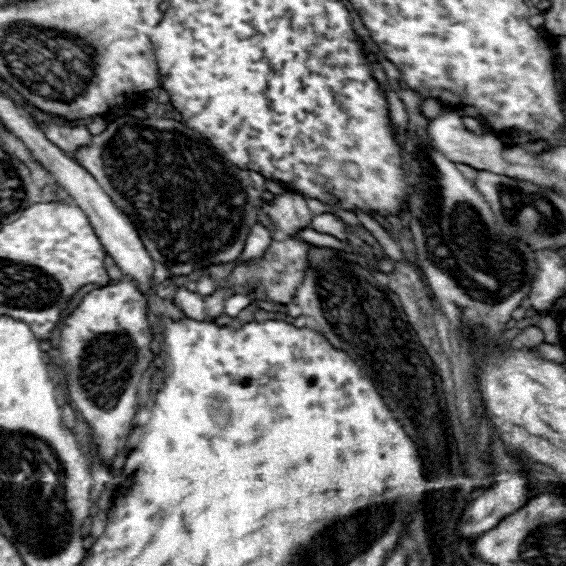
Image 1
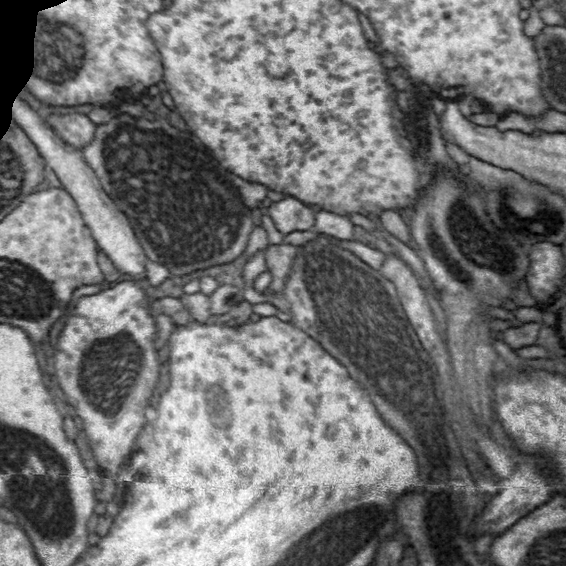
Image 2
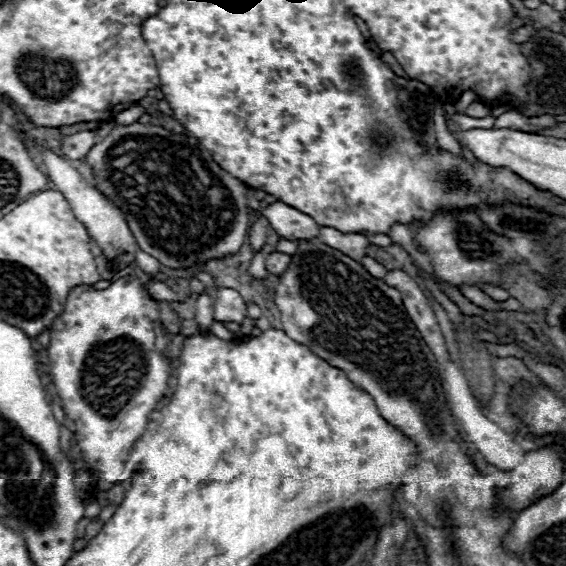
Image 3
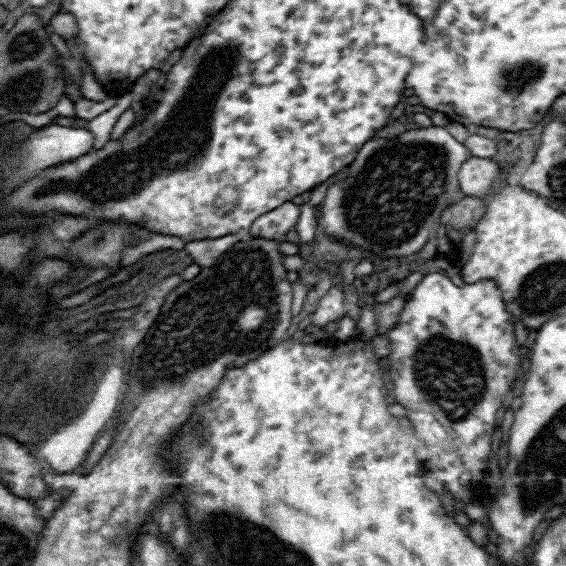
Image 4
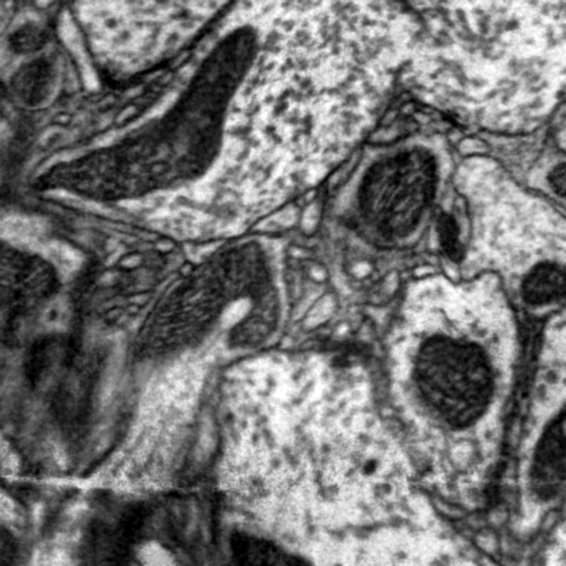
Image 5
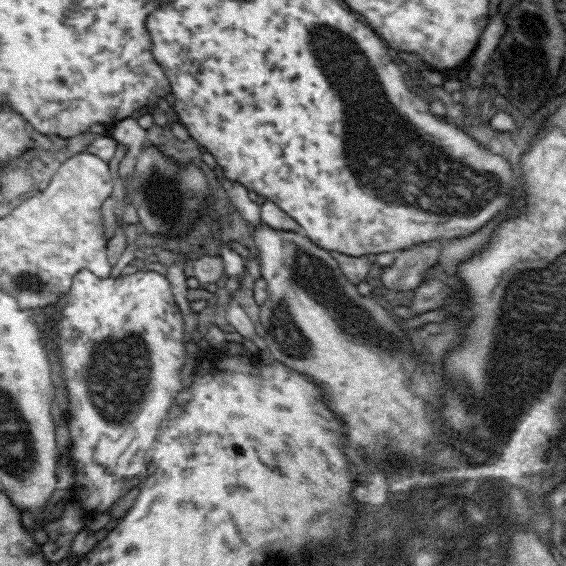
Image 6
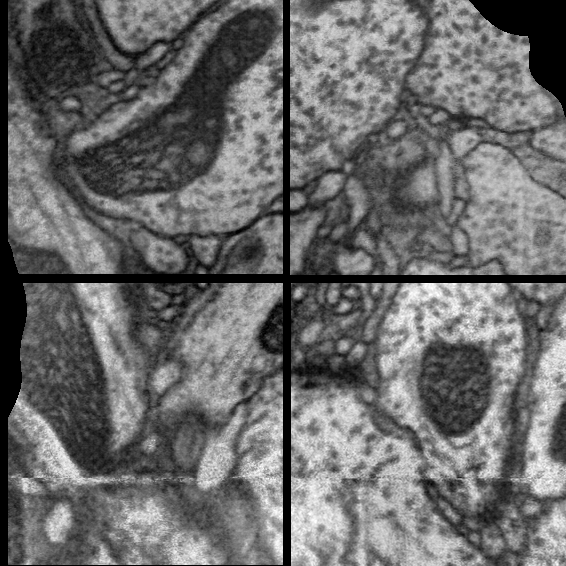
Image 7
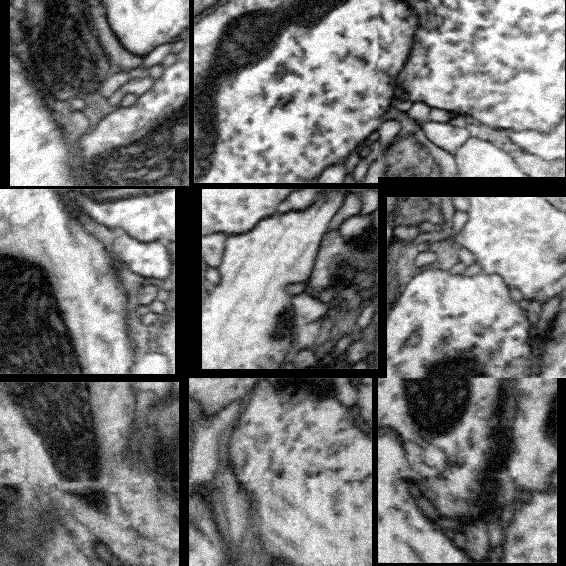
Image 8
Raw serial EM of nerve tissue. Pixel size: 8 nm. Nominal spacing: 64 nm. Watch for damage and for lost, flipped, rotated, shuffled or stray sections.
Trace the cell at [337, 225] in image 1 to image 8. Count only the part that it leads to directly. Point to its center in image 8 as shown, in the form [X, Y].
[211, 248]

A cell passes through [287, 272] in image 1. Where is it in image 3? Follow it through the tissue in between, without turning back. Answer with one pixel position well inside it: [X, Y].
[277, 263]

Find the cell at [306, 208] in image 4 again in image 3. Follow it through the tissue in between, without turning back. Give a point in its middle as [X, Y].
[257, 237]

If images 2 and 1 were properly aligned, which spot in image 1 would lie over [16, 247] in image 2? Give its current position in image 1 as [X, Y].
[21, 248]

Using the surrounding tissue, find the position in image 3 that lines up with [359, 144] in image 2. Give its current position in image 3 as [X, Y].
[360, 152]

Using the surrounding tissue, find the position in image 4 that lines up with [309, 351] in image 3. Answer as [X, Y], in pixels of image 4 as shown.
[256, 351]

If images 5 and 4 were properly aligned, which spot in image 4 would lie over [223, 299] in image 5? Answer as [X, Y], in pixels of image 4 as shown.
[232, 307]

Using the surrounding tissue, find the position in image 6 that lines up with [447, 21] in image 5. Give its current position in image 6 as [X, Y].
[123, 17]

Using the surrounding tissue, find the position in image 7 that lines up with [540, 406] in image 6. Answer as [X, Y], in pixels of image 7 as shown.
[42, 416]

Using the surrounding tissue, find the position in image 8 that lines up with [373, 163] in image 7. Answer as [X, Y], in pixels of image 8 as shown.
[372, 165]

